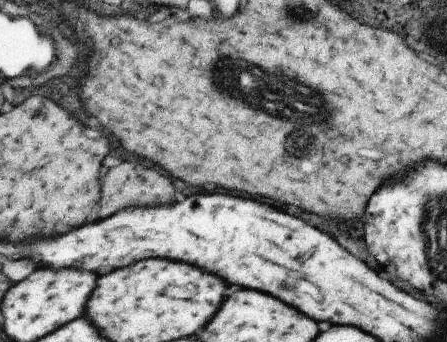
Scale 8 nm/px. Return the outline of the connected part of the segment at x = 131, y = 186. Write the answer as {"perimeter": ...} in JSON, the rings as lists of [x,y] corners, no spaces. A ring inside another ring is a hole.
{"perimeter":[[[123,161],[117,167],[109,169],[99,179],[99,185],[101,185],[101,199],[97,203],[97,211],[91,213],[91,219],[93,219],[93,215],[95,215],[95,219],[103,219],[103,217],[107,217],[107,215],[111,215],[123,207],[129,207],[129,205],[135,205],[135,207],[141,205],[143,207],[173,201],[173,187],[171,187],[169,179],[159,175],[155,169],[143,167],[143,165],[133,163],[133,161]]]}

